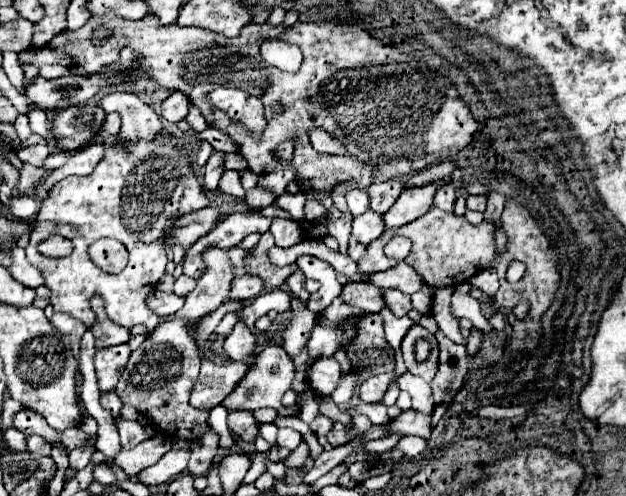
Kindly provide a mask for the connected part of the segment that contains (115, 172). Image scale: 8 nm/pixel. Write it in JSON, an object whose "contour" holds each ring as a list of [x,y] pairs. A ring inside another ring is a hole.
{"contour":[[[131,92],[107,94],[99,106],[105,108],[105,112],[121,114],[121,130],[117,136],[111,136],[105,142],[105,154],[89,176],[65,178],[55,186],[55,190],[51,190],[51,198],[41,202],[41,210],[35,218],[35,230],[31,232],[25,254],[27,260],[43,272],[45,286],[51,290],[51,306],[55,312],[65,312],[91,326],[95,322],[95,312],[89,300],[91,296],[101,294],[101,298],[107,302],[107,316],[115,324],[125,328],[143,324],[151,332],[157,328],[161,318],[147,308],[145,300],[151,290],[155,290],[159,278],[165,274],[167,256],[163,242],[173,230],[177,218],[209,206],[211,200],[199,184],[187,152],[177,144],[171,146],[153,142],[155,134],[163,132],[163,124],[151,106],[141,102]],[[121,142],[139,142],[139,146],[135,146],[133,154],[132,148],[121,146]],[[123,220],[139,220],[139,234],[129,232]],[[51,234],[69,238],[73,242],[73,252],[65,258],[41,256],[37,252],[37,244]],[[103,236],[119,240],[129,252],[129,262],[119,274],[103,272],[91,262],[87,254],[91,242]]]}

